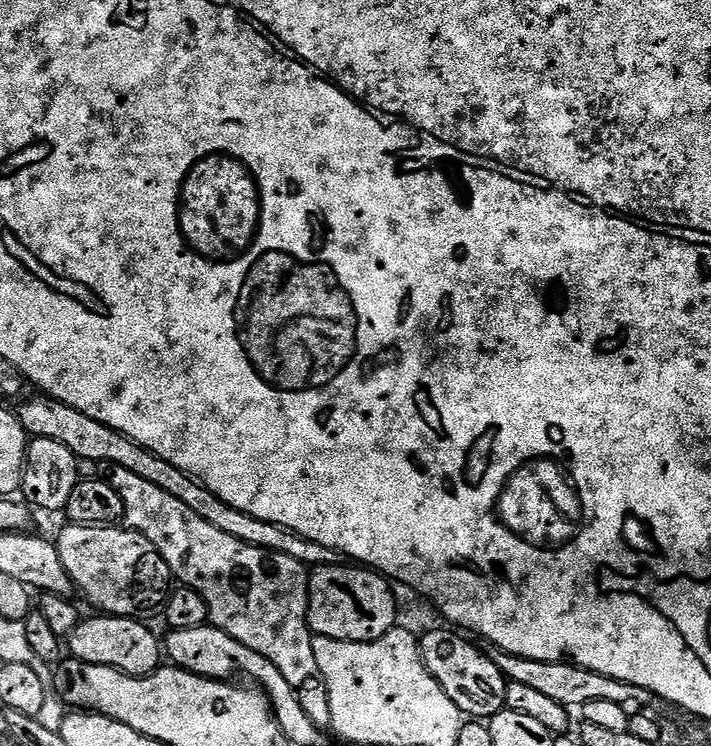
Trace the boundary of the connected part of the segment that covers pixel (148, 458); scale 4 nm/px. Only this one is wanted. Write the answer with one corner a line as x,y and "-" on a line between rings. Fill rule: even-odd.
36,394
33,400
26,401
21,408
18,408
18,415
20,425
29,437
54,438
66,445
80,462
93,460
96,464
112,464
111,466
116,468
130,470
146,478
146,482
154,482
154,486
162,486
162,490
174,494
178,502
186,502
186,506
190,506
194,514
206,518
210,526
218,526
218,530
223,530
225,534
230,534
250,546
281,552
306,566
341,563
342,557
339,552
330,550
326,546
318,546
318,542
310,542
310,538
302,538
302,534
294,534
294,530
286,526
278,526
274,522
262,522
262,518
254,518
242,510
234,510
234,506
222,502
218,494
214,494
189,472
183,472
178,466
166,462
148,448
135,444
129,436
123,436
110,426
90,418
90,414
82,414
82,410
74,410
74,406
66,406
60,400
53,400
44,394

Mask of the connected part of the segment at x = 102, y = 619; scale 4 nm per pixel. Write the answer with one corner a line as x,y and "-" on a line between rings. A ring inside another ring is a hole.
92,614
89,618
81,619
80,625
75,628
71,636
67,637
66,648
73,657
81,660
83,664
97,664
98,666
110,666
120,672
125,672
131,676
148,676
155,672
162,664
162,640
155,636
150,629
144,625
145,621
140,618
130,616
109,616
107,614

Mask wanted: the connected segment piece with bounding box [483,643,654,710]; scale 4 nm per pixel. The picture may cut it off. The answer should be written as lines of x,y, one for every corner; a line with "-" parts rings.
485,643
483,649
494,662
494,666
498,666
498,670
502,670
502,674
509,681
522,682
526,686
532,687
533,690
538,690
541,694
554,698
554,702
564,705
569,710
579,709
586,702
595,700
618,702
625,706
632,706
632,703
636,703
636,706
648,706
648,703
653,703
654,700
652,693
647,692
644,688
591,672
589,668
582,668
578,664
562,660
538,662
534,658
522,658
518,654
510,654
506,650
502,650
502,646
494,646
489,643

